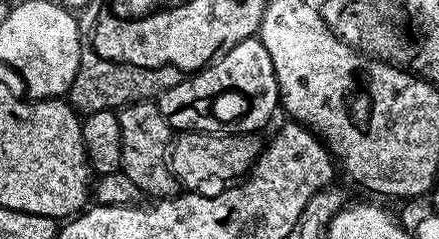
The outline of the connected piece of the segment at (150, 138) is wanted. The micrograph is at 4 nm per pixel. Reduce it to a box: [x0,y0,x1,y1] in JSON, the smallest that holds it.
[119,102,178,198]

